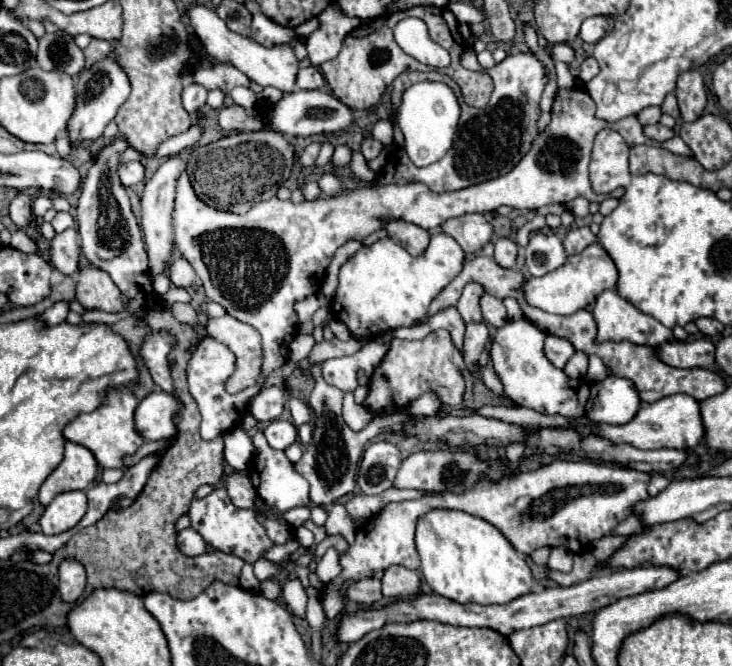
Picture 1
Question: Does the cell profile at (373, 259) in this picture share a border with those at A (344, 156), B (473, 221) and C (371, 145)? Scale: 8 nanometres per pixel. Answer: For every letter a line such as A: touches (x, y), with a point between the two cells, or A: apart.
A: apart
B: touches (455, 240)
C: apart

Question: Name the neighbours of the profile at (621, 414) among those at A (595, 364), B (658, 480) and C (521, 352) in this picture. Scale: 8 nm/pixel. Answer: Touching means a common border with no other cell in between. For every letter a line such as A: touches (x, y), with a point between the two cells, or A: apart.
A: touches (601, 379)
B: apart
C: touches (588, 399)

